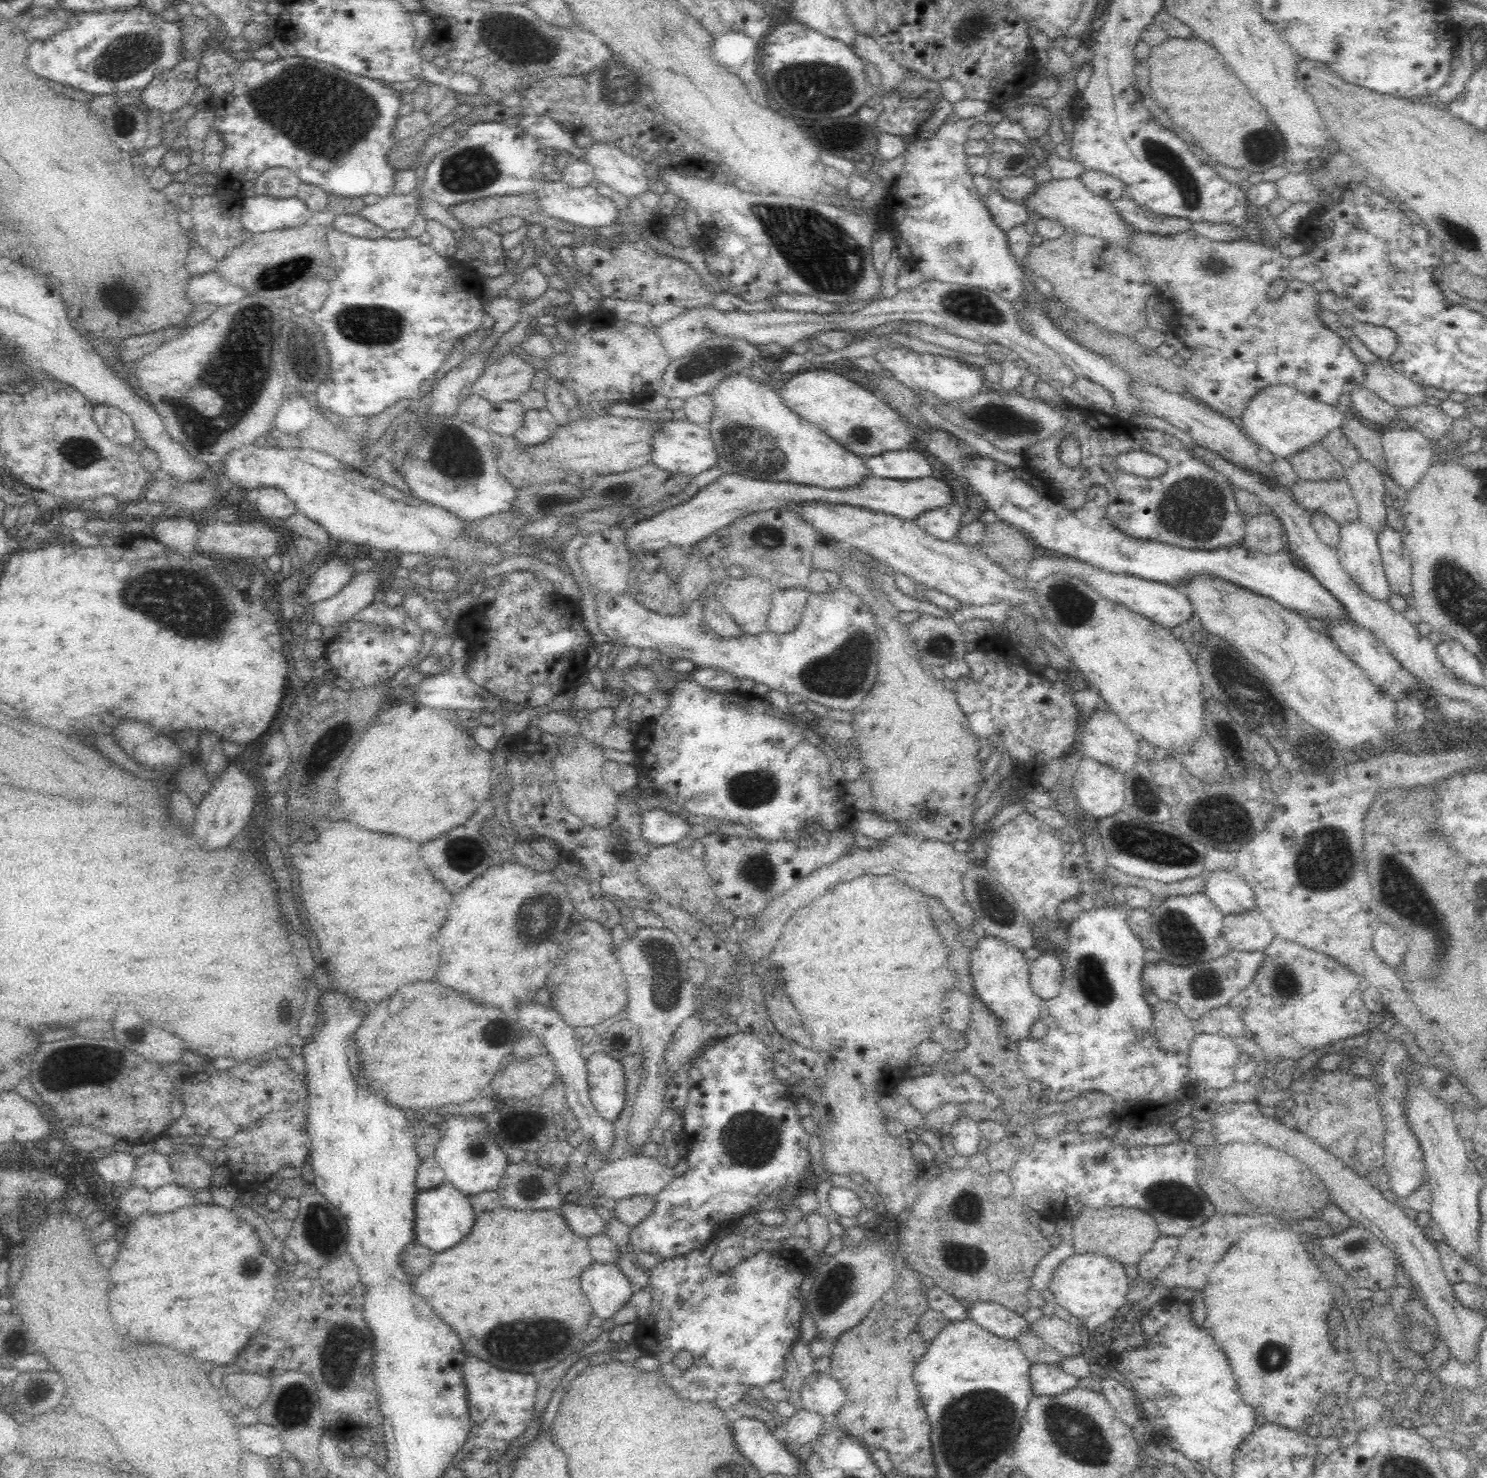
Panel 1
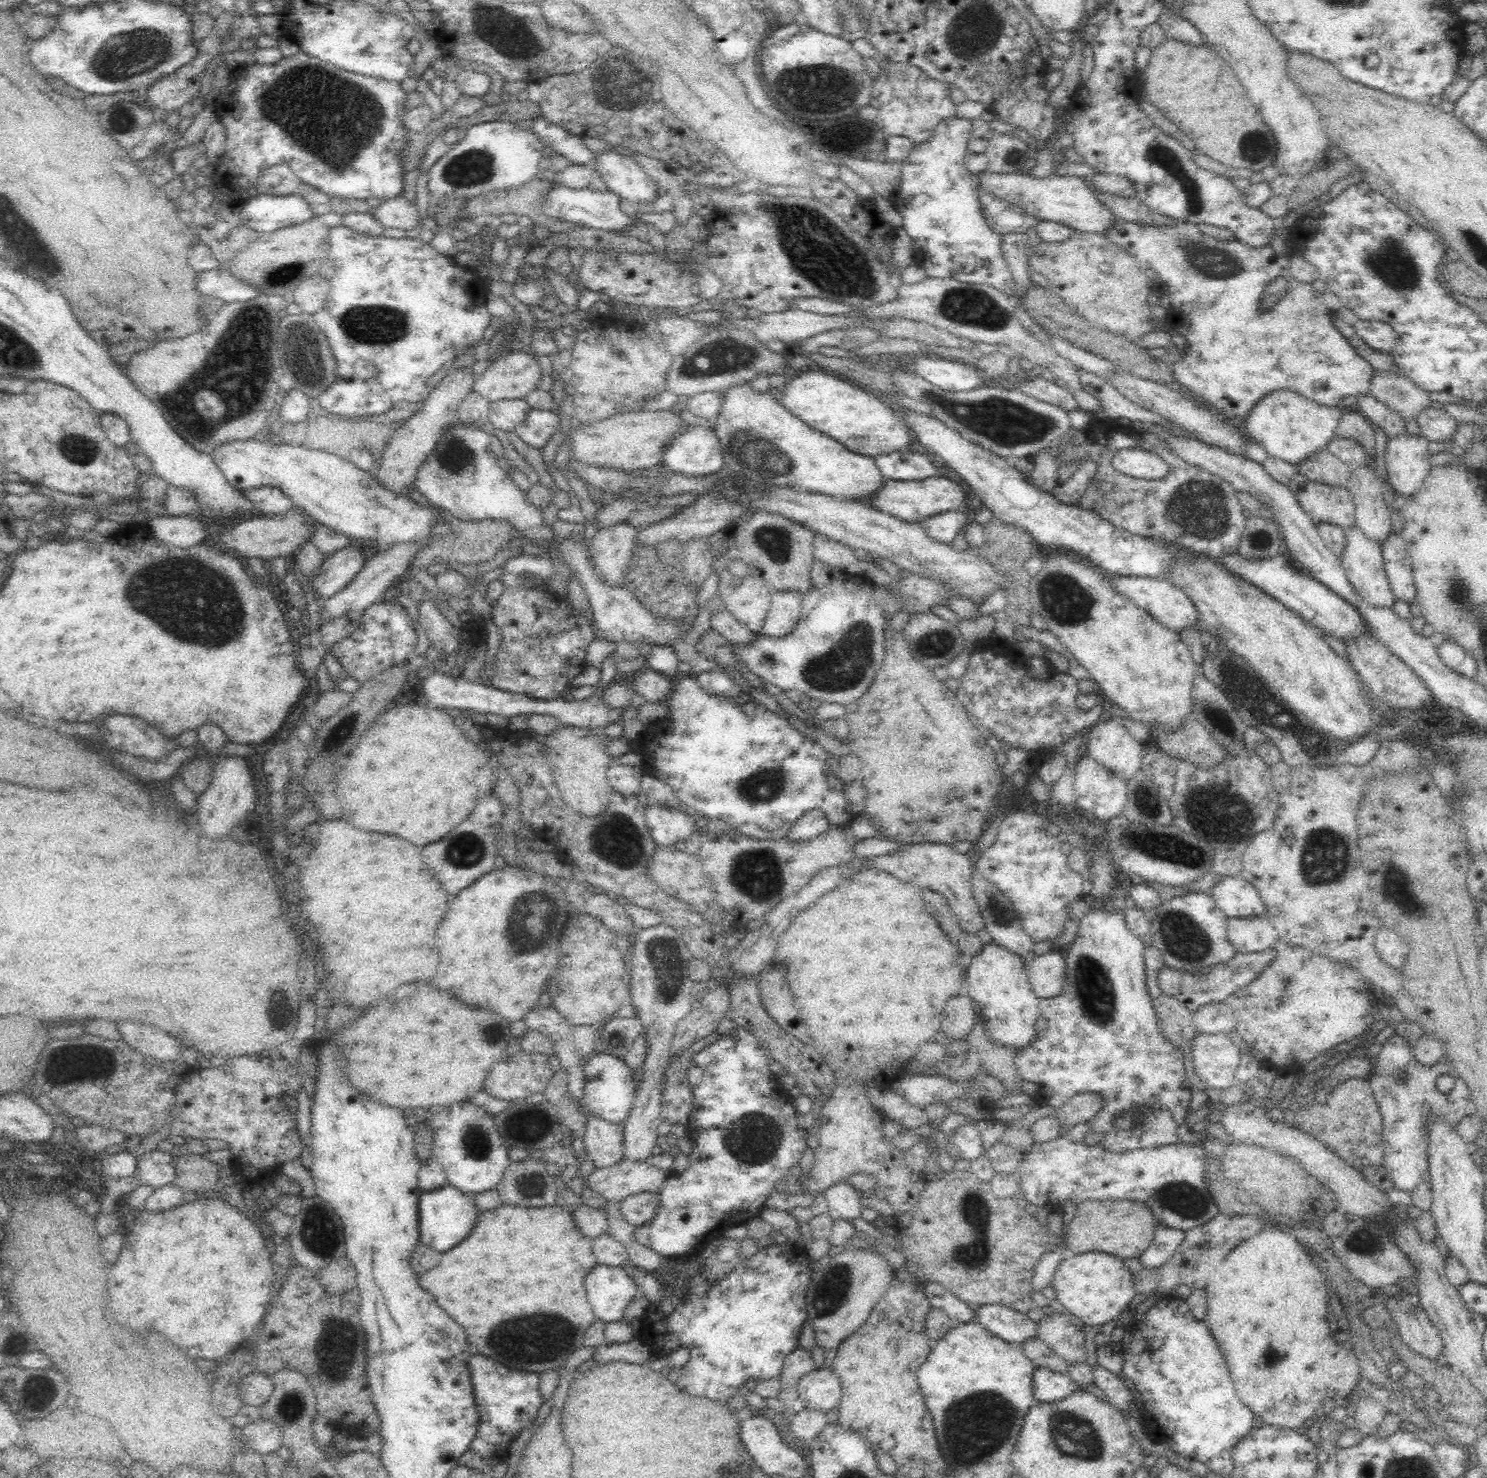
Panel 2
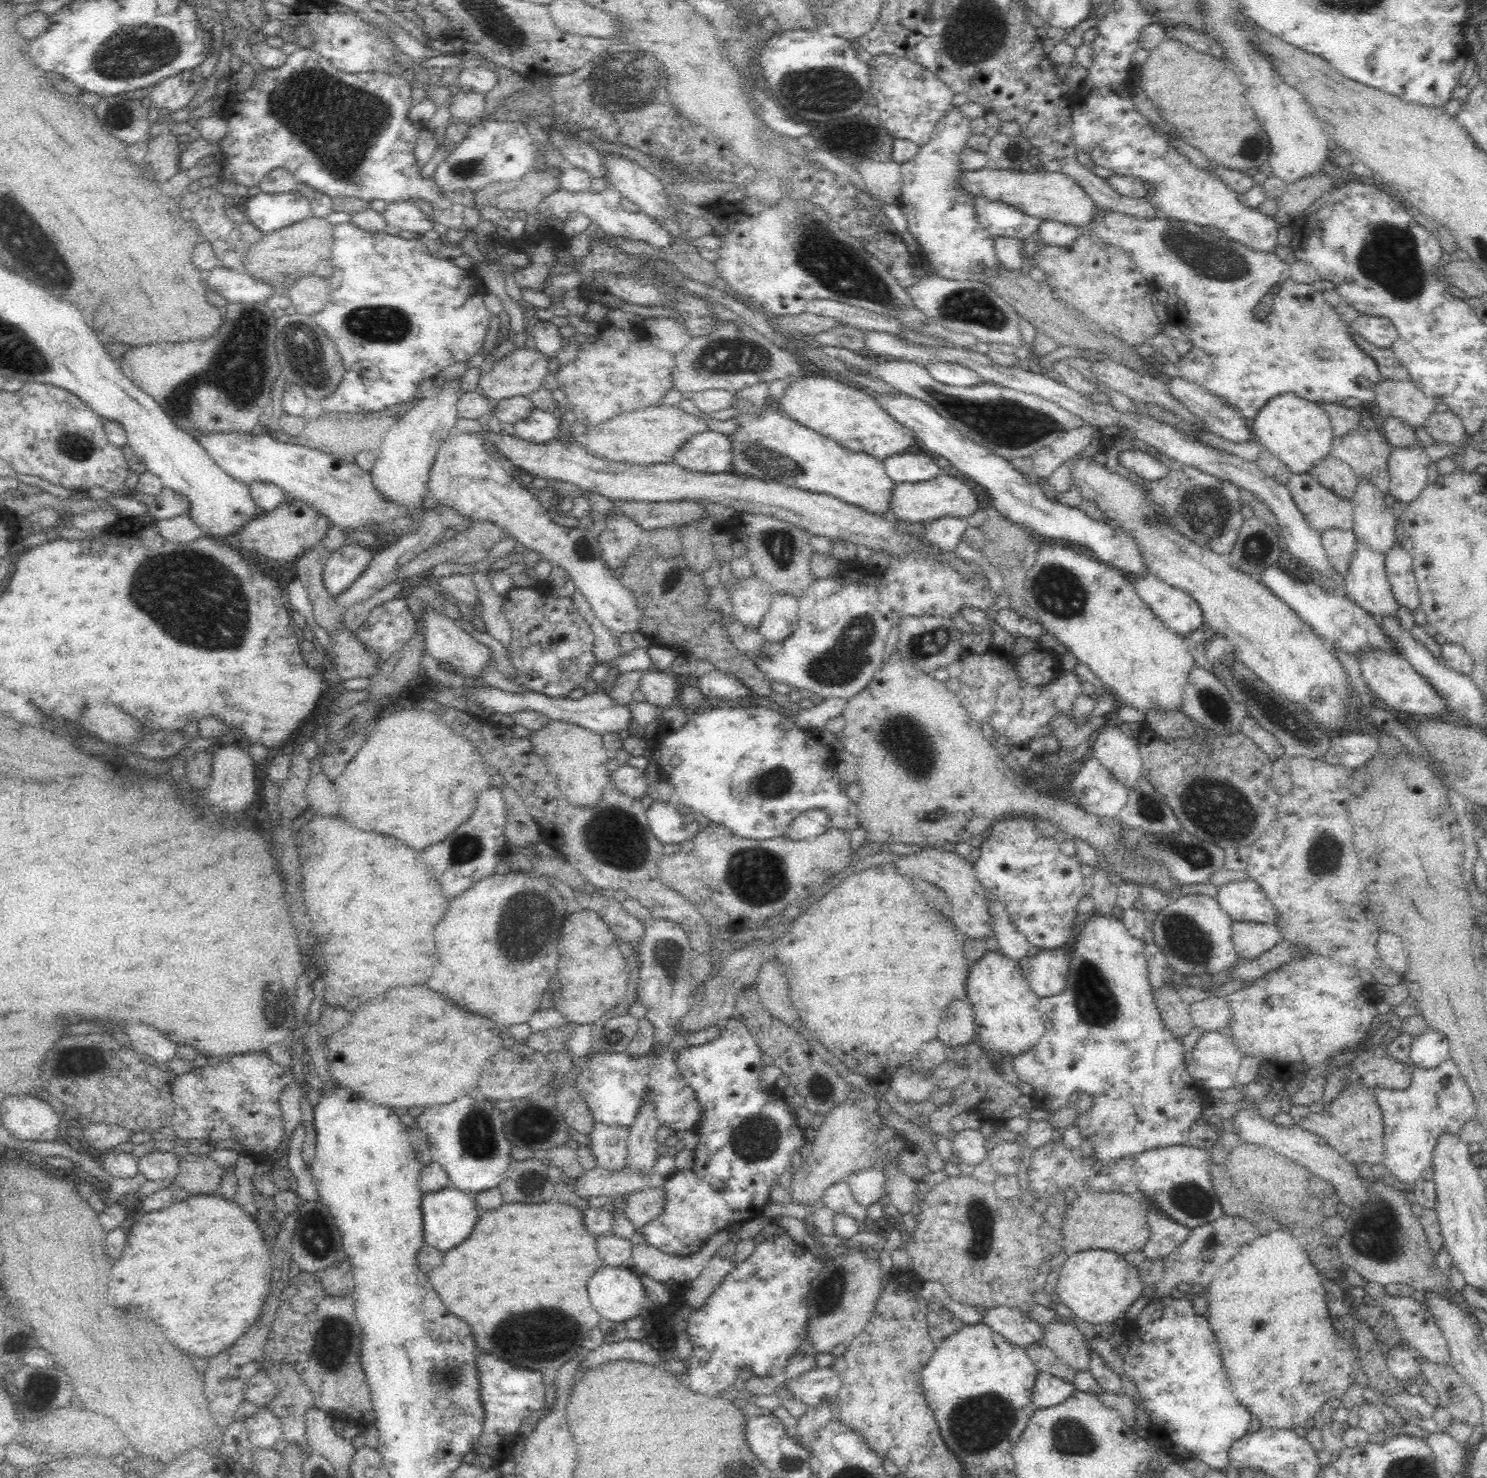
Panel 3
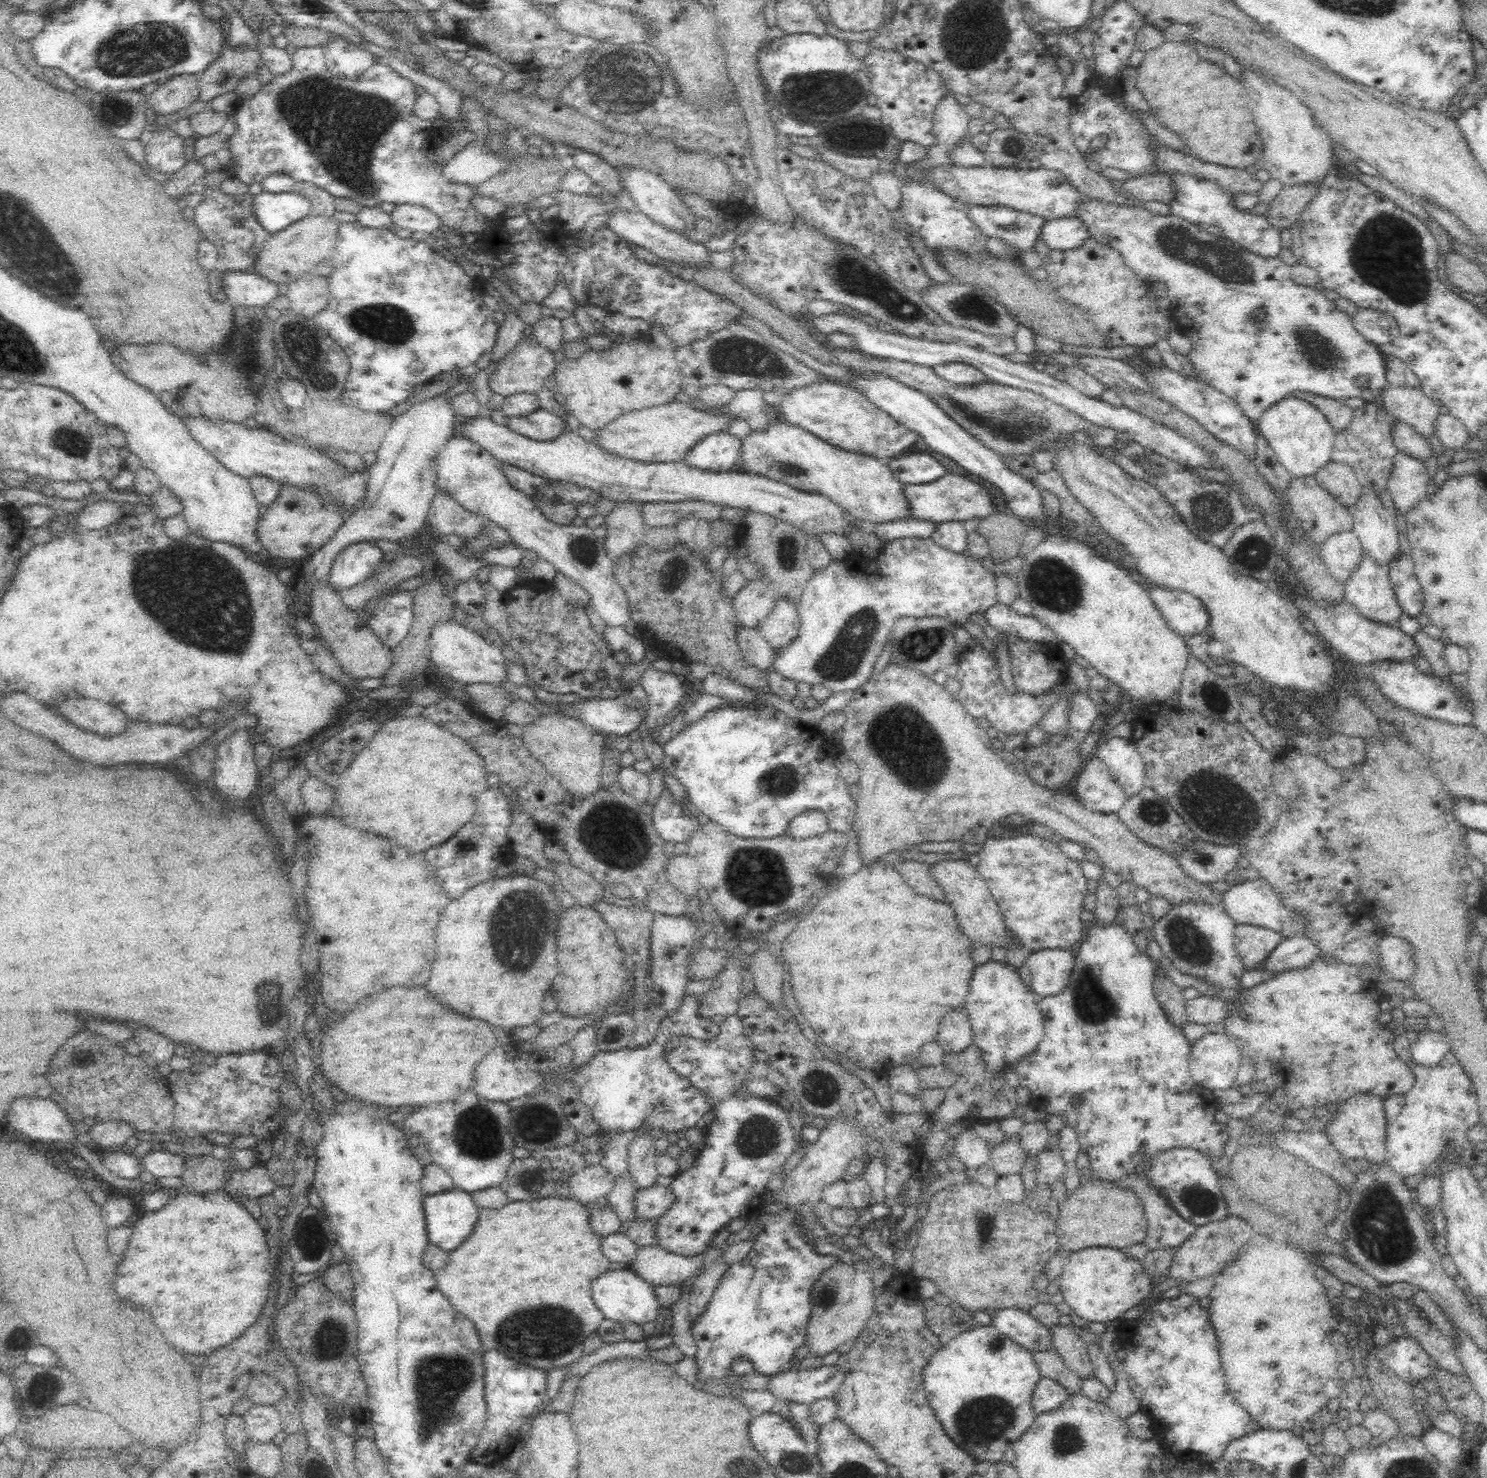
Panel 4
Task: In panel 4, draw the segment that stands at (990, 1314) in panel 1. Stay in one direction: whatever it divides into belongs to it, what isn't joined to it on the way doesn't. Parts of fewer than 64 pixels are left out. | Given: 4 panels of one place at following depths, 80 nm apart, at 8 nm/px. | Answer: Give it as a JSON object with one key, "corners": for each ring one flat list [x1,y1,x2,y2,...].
{"corners":[[1007,1306,995,1309,991,1317,990,1324,996,1327,1000,1334,1007,1336,1026,1350,1052,1349,1050,1329,1034,1319,1029,1312]]}

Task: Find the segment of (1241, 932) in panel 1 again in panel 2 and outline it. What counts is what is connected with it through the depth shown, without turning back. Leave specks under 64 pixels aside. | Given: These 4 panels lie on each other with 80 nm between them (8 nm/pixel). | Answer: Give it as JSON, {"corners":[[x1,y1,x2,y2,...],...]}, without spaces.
{"corners":[[1260,916,1228,917,1226,936,1236,953,1266,950,1271,948,1274,940,1279,938,1270,921]]}

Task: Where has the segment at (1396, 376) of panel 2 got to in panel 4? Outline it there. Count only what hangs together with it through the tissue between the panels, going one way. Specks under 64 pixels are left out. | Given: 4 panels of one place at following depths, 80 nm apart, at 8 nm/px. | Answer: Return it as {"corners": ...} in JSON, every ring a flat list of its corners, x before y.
{"corners":[[1392,386,1380,389,1377,401,1386,413,1415,428,1423,437,1434,435,1434,420,1438,416,1438,406,1434,399,1426,396,1413,386]]}

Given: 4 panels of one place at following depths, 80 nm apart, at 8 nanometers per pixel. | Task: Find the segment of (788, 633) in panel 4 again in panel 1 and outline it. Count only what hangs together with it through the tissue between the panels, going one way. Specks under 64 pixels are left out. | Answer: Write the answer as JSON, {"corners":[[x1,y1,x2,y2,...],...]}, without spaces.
{"corners":[[804,587,774,591,767,630,782,634,794,630,803,619,804,607,810,595]]}

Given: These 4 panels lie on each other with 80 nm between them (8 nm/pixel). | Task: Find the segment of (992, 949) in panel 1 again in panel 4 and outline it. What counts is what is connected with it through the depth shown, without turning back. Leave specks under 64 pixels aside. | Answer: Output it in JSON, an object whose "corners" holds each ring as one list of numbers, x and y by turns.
{"corners":[[992,958,984,964,978,964,978,968,972,974,970,994,968,994,968,1000,966,1000,966,1010,968,1010,970,1016,973,1043,982,1051,982,1059,984,1059,988,1071,1000,1073,1002,1068,1015,1066,1023,1057,1036,1050,1038,1043,1045,1034,1044,1022,1037,1002,1037,996,1022,981,1016,966]]}

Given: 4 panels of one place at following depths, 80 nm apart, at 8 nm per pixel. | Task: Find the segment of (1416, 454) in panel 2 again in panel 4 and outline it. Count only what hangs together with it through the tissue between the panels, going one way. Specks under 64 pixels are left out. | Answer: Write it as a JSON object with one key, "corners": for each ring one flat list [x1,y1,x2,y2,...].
{"corners":[[1398,451,1392,462,1385,496,1393,499,1395,510,1406,514,1426,497,1429,480,1425,462]]}

